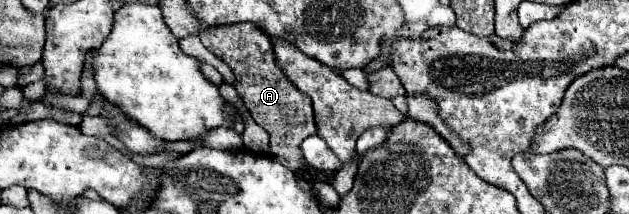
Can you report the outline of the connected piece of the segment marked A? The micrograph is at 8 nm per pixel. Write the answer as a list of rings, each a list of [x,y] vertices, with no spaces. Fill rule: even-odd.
[[[250,23],[218,25],[206,33],[206,49],[220,57],[234,71],[238,95],[242,97],[252,119],[270,135],[270,155],[288,169],[296,171],[304,161],[300,143],[316,133],[312,101],[282,73],[274,59],[270,37],[260,33],[260,29]]]

